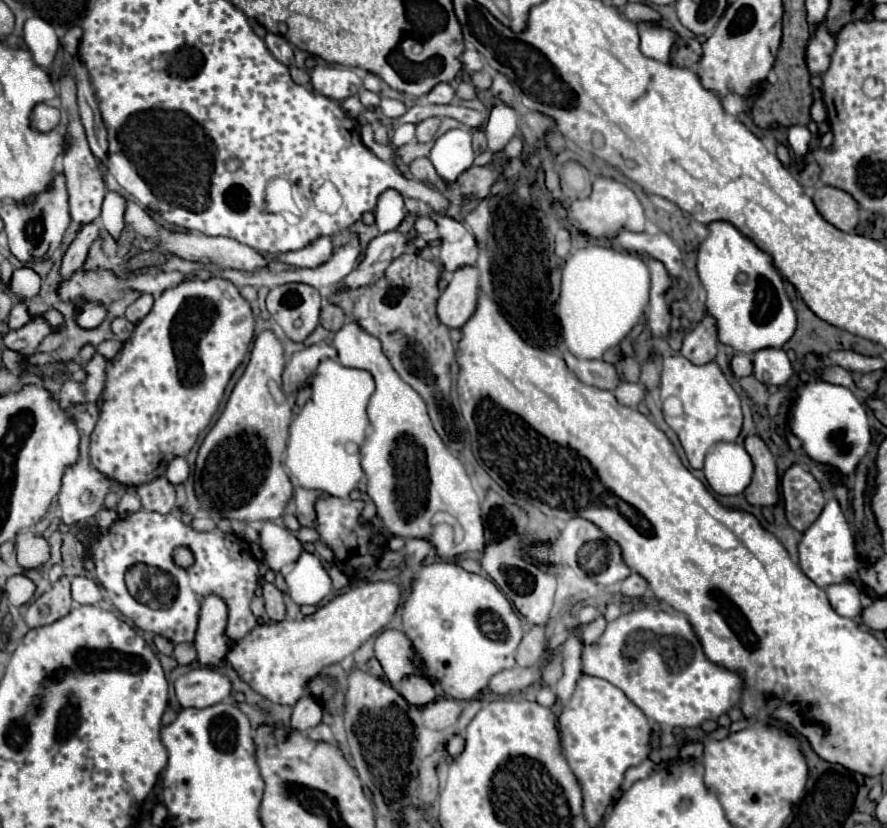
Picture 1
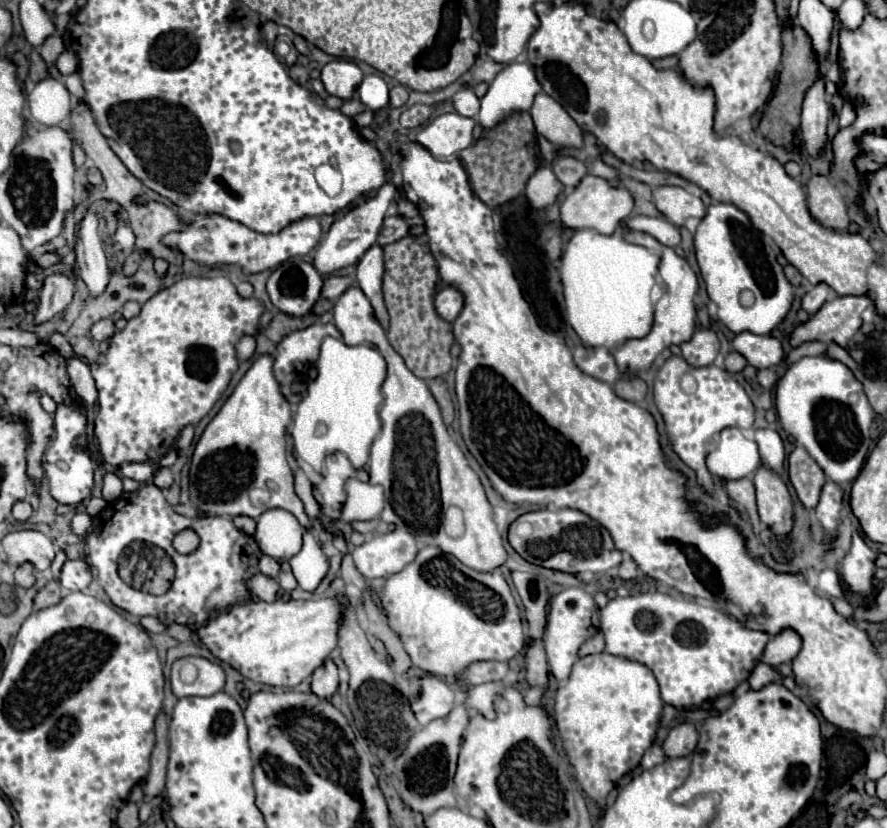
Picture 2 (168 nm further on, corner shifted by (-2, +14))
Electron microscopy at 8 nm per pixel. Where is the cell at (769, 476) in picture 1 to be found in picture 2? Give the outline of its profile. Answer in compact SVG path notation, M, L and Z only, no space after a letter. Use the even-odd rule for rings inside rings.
M765 468L755 472L753 482L757 488L757 508L761 522L767 524L779 540L787 538L793 530L793 502L787 486L777 474Z

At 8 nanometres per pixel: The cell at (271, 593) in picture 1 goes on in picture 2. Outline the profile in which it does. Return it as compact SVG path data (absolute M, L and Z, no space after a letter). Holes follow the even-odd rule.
M261 554L259 556L259 562L257 562L257 568L259 572L267 574L267 576L277 576L279 574L279 562L267 554Z

